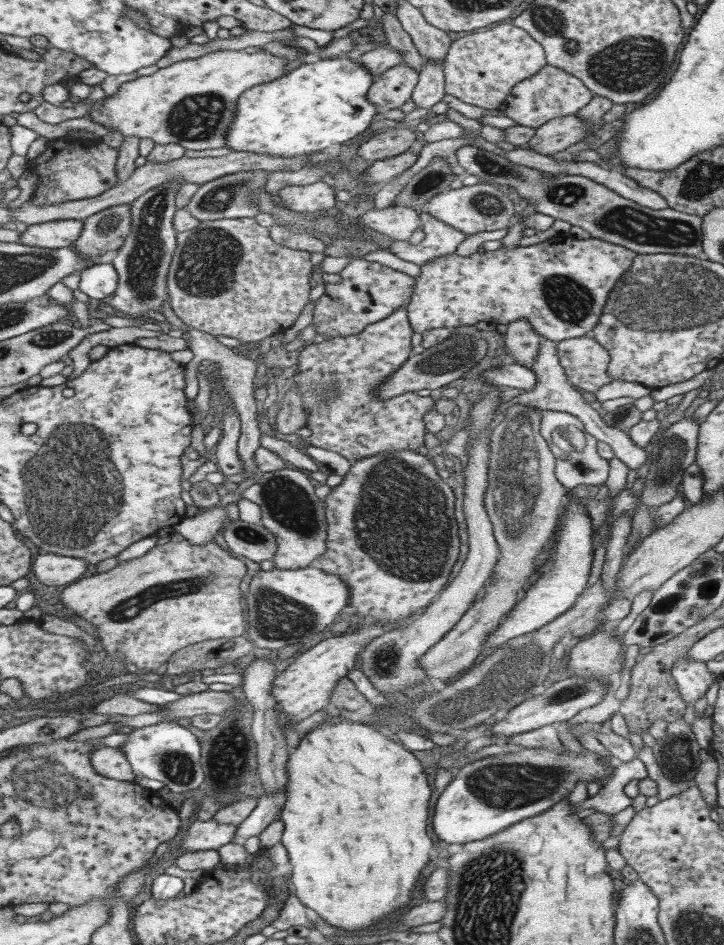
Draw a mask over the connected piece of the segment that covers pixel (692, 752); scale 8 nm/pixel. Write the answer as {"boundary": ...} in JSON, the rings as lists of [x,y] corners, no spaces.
{"boundary":[[[683,718],[670,722],[667,733],[654,744],[655,759],[661,771],[676,782],[690,781],[700,766],[700,745],[694,737],[692,727]]]}

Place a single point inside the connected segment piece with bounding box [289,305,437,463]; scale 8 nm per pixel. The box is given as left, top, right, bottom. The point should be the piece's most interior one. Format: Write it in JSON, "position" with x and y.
{"position":[355,423]}

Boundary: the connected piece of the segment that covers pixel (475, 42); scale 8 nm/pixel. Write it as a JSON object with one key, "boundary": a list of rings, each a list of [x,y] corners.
{"boundary":[[[500,22],[451,42],[443,62],[446,94],[487,110],[502,108],[512,88],[547,65],[543,46],[526,30]]]}

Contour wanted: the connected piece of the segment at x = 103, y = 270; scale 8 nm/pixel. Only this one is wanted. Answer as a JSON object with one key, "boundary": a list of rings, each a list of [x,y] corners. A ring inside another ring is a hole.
{"boundary":[[[96,263],[80,273],[79,289],[89,296],[92,304],[116,292],[119,276],[113,264]]]}

